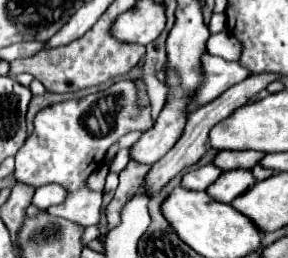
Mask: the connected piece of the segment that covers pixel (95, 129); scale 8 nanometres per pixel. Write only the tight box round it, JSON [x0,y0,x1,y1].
[16,79,154,227]

